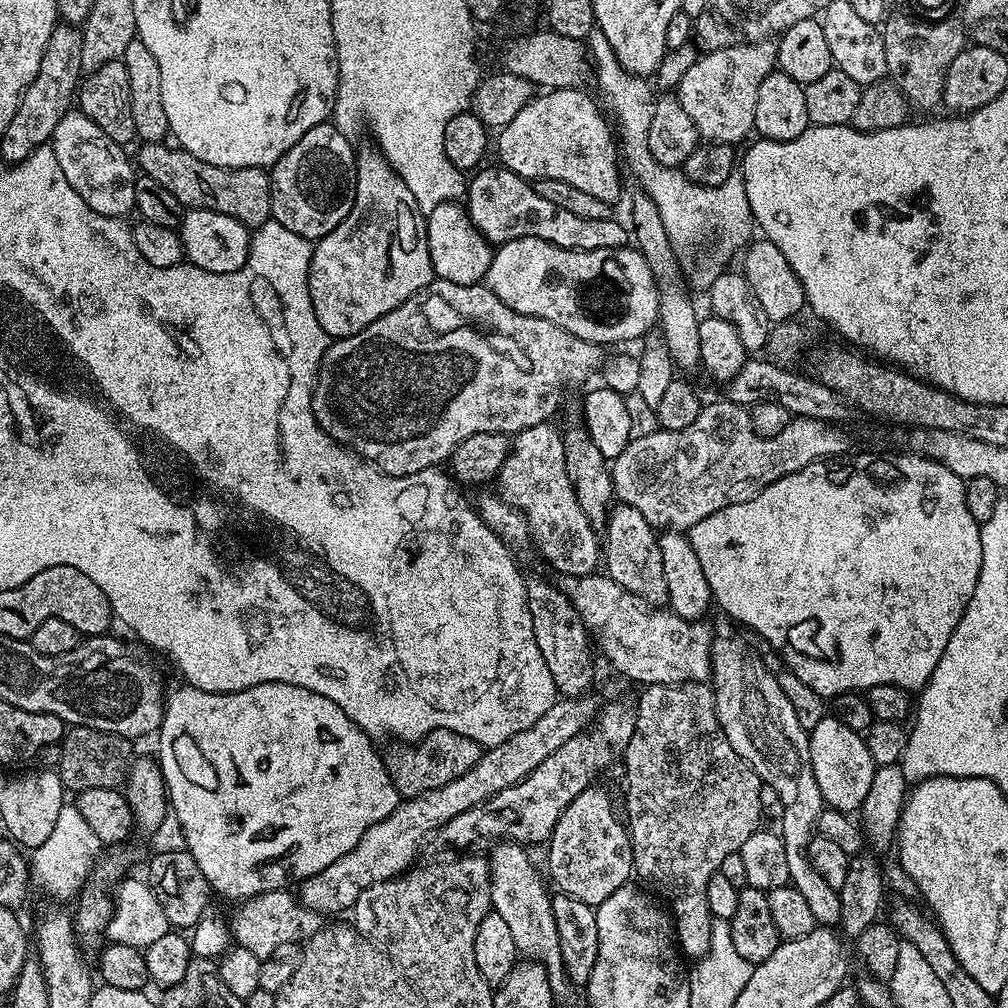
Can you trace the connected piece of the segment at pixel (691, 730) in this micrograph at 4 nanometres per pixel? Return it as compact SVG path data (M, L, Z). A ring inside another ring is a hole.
M707 683L650 684L643 691L644 693L641 694L640 701L635 701L634 704L636 709L636 725L622 757L624 776L628 779L628 816L626 815L626 827L628 829L628 837L632 843L632 866L635 875L637 877L641 876L645 880L643 883L666 905L674 925L679 951L685 957L694 956L693 958L703 958L711 948L711 928L714 919L710 906L707 905L707 886L710 878L719 873L725 857L728 857L729 854L739 852L742 842L746 842L746 838L750 838L750 834L754 834L761 827L762 817L760 815L758 794L760 793L762 781L760 775L736 753L734 746L730 746L726 734L720 729L718 714L716 713L716 698L712 695L712 689Z

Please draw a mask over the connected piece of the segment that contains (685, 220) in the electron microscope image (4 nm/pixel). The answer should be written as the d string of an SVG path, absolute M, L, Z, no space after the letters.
M600 28L592 29L586 44L594 63L594 76L596 72L597 78L600 79L600 92L616 115L616 124L620 127L618 140L622 145L623 155L625 152L629 159L628 166L636 175L635 183L644 189L646 195L654 202L654 206L658 206L662 226L666 226L666 234L673 248L677 253L684 254L691 248L702 247L703 244L713 244L716 247L716 252L704 248L692 256L691 287L696 287L700 294L707 293L714 278L718 278L727 265L724 263L736 251L737 255L754 236L754 221L750 202L746 198L744 177L733 174L726 178L726 182L722 182L722 186L698 186L690 178L686 178L680 168L667 168L659 164L654 154L650 154L648 145L650 118L654 118L653 85L643 77L630 74L620 65L614 50L610 50L610 42L606 42Z

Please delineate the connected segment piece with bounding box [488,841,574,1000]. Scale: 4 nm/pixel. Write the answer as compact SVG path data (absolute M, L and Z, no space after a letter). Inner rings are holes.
M503 841L495 845L488 856L488 876L490 877L491 909L503 918L510 934L513 935L516 951L525 959L541 962L547 970L551 992L555 999L566 998L574 990L565 972L565 964L562 962L562 952L559 945L557 923L554 922L553 906L550 892L547 892L547 883L543 875L538 874L529 854L521 844L513 844L512 841Z

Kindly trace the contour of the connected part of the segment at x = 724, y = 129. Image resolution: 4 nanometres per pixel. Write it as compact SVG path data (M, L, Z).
M775 39L735 43L713 47L705 56L703 53L694 62L694 66L682 74L674 92L682 110L690 114L690 122L694 122L704 142L736 146L739 140L747 141L753 135L758 86L762 86L764 79L777 67Z

